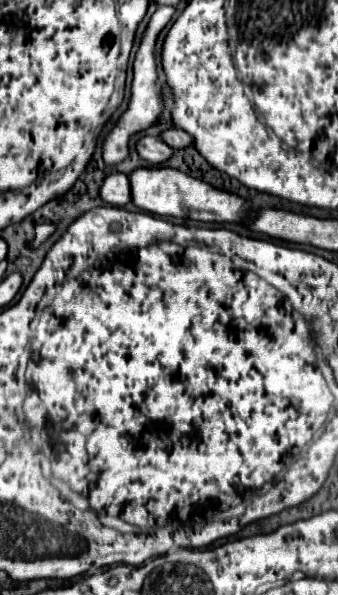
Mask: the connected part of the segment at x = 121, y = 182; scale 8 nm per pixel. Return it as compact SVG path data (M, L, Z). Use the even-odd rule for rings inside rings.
M112 172L102 188L100 188L100 196L104 202L112 204L112 206L126 206L130 204L132 196L130 196L130 180L126 174L120 174L120 172Z

